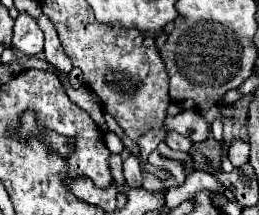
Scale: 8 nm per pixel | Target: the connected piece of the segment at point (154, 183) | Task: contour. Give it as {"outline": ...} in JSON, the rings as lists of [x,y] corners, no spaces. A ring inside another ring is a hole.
{"outline":[[[141,162],[141,170],[143,170],[143,188],[147,188],[147,190],[161,190],[161,188],[165,188],[159,178],[155,178],[153,174],[149,174],[145,170],[145,162]]]}

